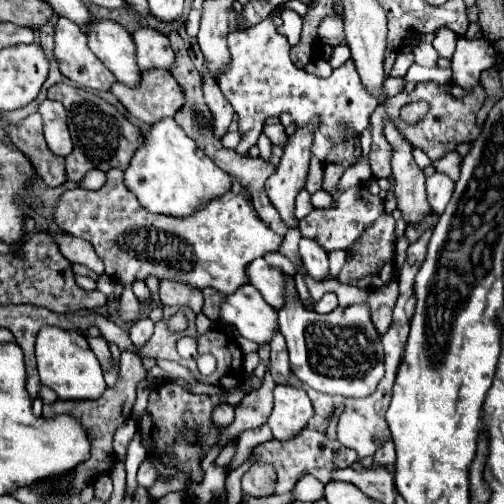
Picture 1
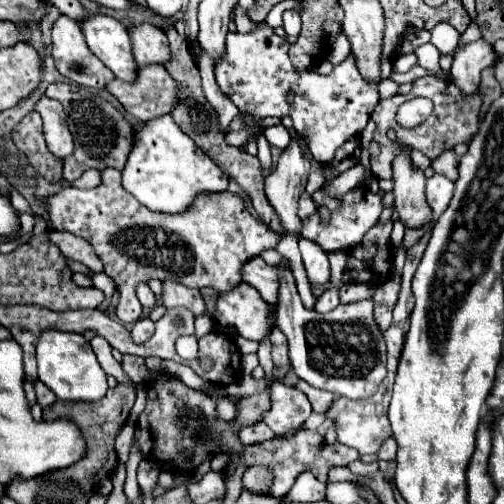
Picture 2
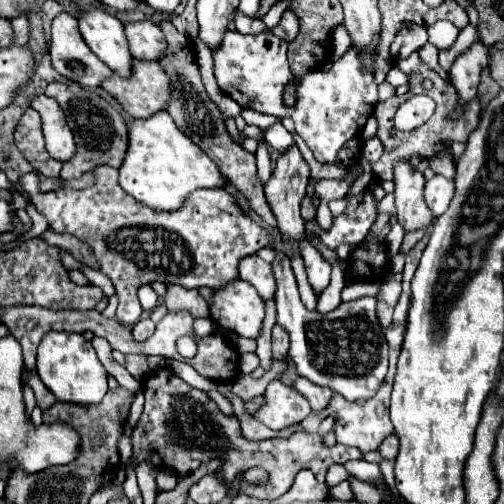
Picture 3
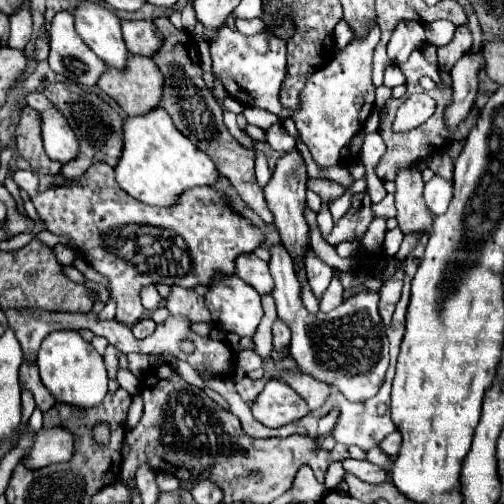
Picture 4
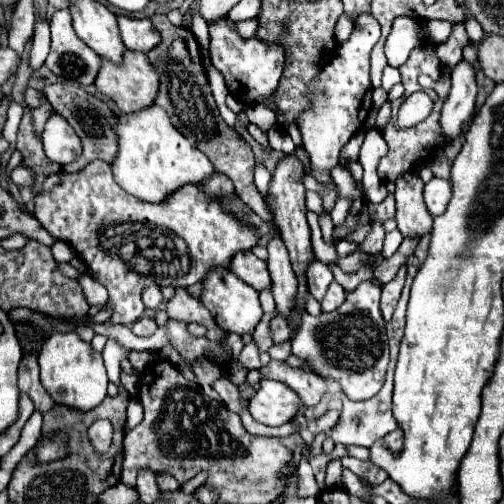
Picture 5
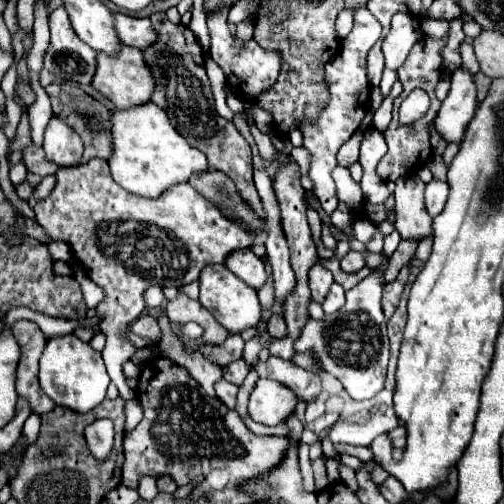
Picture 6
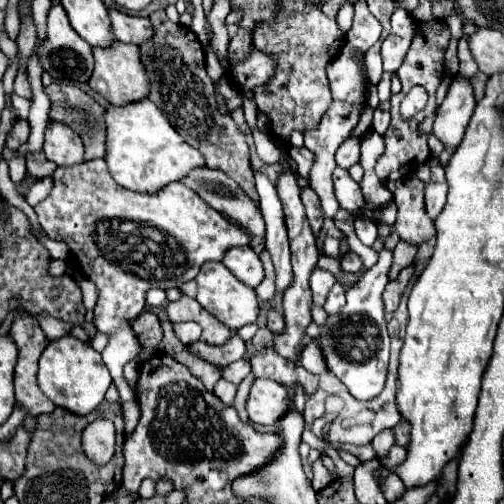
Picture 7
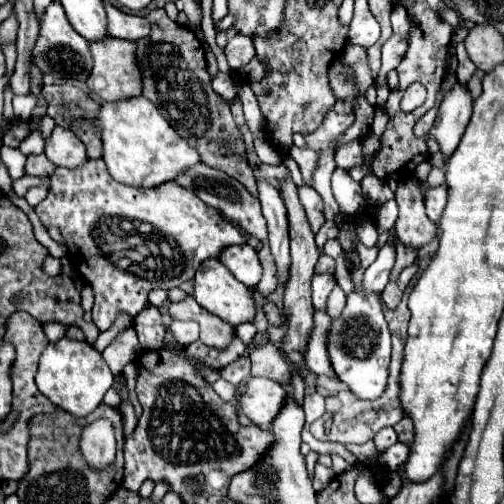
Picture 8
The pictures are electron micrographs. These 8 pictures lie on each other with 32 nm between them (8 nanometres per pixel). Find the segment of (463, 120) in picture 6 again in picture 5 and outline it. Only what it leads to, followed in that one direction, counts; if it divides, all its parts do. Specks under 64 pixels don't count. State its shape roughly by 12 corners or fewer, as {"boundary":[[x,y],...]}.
{"boundary":[[468,62],[452,70],[440,128],[446,140],[462,136],[476,112],[476,74]]}

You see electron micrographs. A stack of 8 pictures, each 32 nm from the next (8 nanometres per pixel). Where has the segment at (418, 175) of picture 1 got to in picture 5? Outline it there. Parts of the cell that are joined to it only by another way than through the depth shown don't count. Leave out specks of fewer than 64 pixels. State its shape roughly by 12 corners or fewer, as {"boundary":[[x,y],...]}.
{"boundary":[[418,172],[396,180],[396,224],[404,238],[432,232]]}

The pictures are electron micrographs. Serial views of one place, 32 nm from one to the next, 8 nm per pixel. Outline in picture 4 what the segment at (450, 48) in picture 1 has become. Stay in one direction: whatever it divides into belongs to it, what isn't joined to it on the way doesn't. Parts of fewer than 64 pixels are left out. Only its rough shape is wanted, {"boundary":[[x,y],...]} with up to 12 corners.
{"boundary":[[436,20],[425,26],[427,42],[436,47],[452,40],[455,25]]}

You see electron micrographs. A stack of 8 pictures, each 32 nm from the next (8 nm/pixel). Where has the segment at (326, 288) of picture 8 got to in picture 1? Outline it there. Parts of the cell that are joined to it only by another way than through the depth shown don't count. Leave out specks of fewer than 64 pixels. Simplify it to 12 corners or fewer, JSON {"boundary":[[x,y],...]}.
{"boundary":[[302,238],[302,256],[308,276],[324,282],[328,252],[316,240]]}

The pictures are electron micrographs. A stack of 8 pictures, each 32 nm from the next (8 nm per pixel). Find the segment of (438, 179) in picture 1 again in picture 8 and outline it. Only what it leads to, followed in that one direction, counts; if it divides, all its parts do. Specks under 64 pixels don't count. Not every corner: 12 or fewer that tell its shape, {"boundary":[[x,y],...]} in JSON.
{"boundary":[[446,184],[426,194],[426,214],[436,226],[448,204]]}

